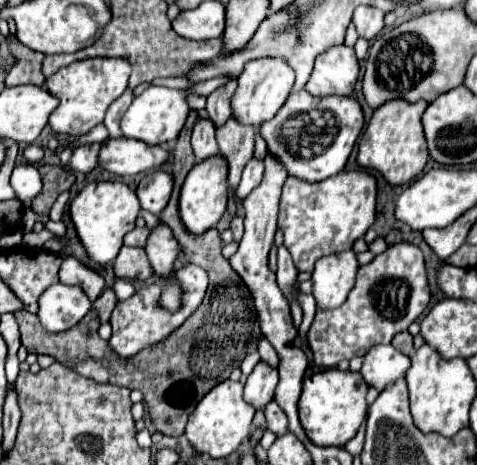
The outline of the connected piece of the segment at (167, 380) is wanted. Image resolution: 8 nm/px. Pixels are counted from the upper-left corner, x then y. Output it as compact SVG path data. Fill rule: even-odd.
M190 111L188 121L176 141L174 163L170 171L174 175L174 191L172 191L170 203L160 213L160 219L174 231L174 237L184 249L186 261L200 265L210 275L210 285L202 305L182 323L182 327L178 327L162 343L154 343L154 347L146 347L146 351L140 351L130 359L118 359L118 355L110 351L108 341L100 339L98 335L100 321L94 309L78 325L62 333L46 333L38 317L32 313L22 313L22 317L16 317L22 333L22 345L28 349L28 353L52 355L58 363L64 363L66 367L78 371L80 375L100 383L114 383L120 387L140 389L144 393L144 401L150 405L152 427L170 437L180 437L184 433L188 415L194 411L198 401L214 385L228 379L232 369L238 367L242 359L256 349L256 343L258 343L256 335L260 333L258 317L250 301L248 289L242 283L228 283L224 287L224 277L238 277L238 275L230 267L228 259L222 257L220 233L216 229L210 229L202 235L190 235L182 227L182 221L178 217L178 195L188 171L196 163L190 147L190 131L196 117L198 115Z

